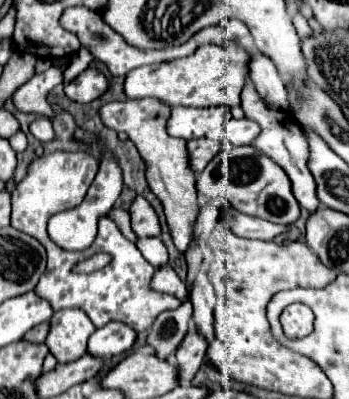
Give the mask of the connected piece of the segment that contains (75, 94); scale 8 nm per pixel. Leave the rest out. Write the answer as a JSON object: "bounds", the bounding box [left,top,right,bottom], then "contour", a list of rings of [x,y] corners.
{"bounds":[65,68,109,104],"contour":[[[89,68],[65,86],[65,94],[75,102],[87,104],[87,102],[93,102],[95,98],[99,98],[107,90],[107,84],[109,84],[109,80],[99,70]]]}

